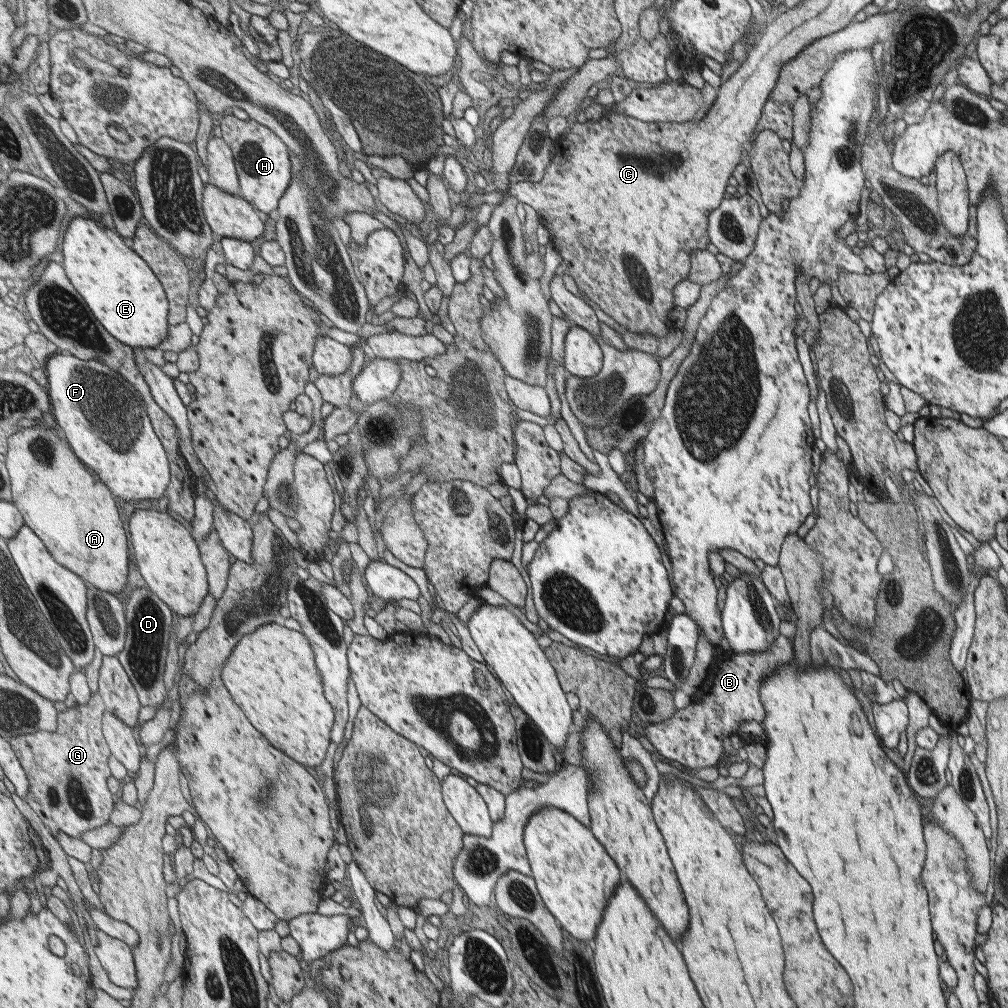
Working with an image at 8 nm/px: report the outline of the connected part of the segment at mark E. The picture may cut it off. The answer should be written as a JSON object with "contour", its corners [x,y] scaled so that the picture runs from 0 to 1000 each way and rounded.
{"contour":[[[74,216],[64,227],[63,250],[69,279],[110,331],[133,346],[158,344],[169,333],[165,285],[149,262],[96,216]]]}

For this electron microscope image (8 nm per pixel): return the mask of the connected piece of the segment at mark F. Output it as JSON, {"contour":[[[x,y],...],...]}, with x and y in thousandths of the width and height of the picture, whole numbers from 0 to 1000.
{"contour":[[[58,350],[51,354],[44,364],[55,417],[64,429],[65,437],[70,438],[70,442],[74,442],[73,447],[78,456],[81,456],[86,464],[96,468],[101,477],[106,478],[105,481],[120,494],[156,496],[165,492],[172,470],[169,454],[153,427],[152,417],[150,412],[146,411],[146,405],[136,384],[100,356],[82,357],[74,352]]]}

